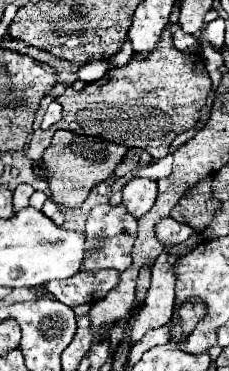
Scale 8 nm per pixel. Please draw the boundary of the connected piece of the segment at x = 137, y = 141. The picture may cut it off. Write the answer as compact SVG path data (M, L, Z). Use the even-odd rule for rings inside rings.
M165 28L161 40L147 58L133 56L125 68L109 70L105 78L87 84L81 92L69 86L65 94L57 98L63 104L63 120L53 124L49 130L31 132L25 156L35 164L41 162L53 134L57 130L71 130L75 134L99 136L127 148L143 148L155 160L161 160L169 154L169 146L175 136L197 124L209 92L211 78L205 70L203 58L199 54L185 54L177 50L171 42L169 28Z

